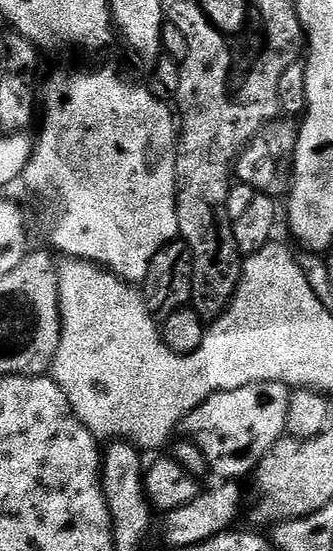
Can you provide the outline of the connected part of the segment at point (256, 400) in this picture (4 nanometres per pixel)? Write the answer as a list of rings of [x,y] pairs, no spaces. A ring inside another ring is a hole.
[[[256,382],[243,388],[234,390],[221,390],[218,394],[212,394],[207,400],[199,403],[188,414],[183,423],[184,437],[194,442],[203,452],[210,471],[221,480],[241,480],[244,474],[252,475],[257,465],[263,460],[263,456],[274,444],[280,442],[285,434],[287,424],[287,404],[289,403],[290,387],[282,382]]]

